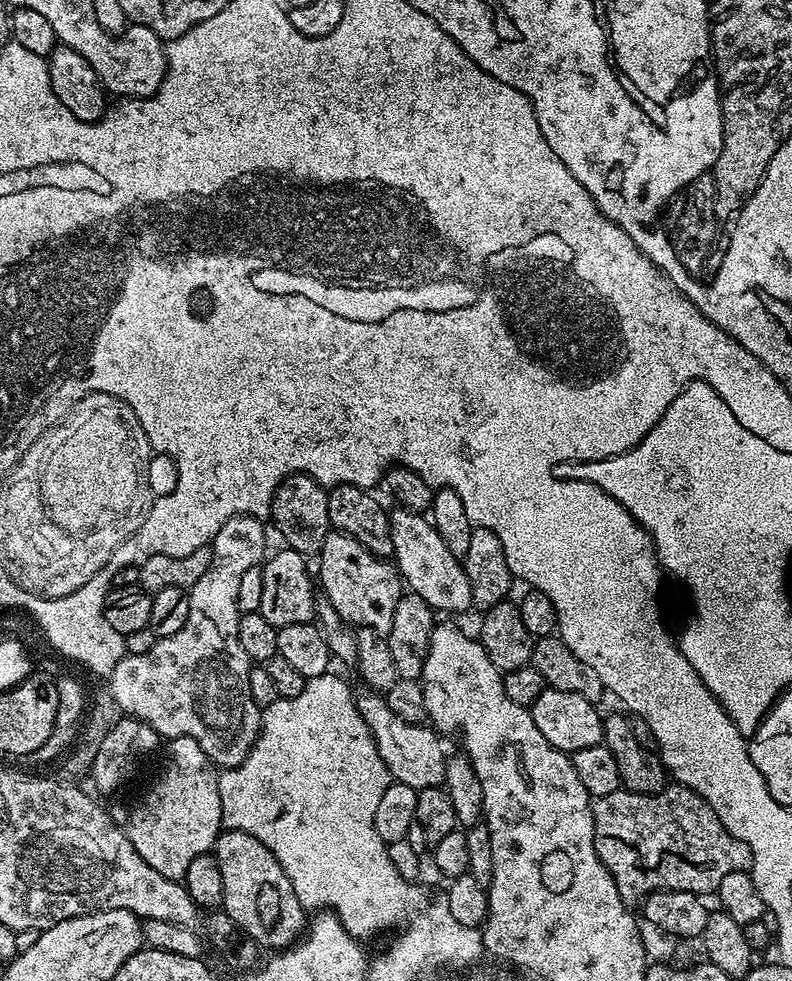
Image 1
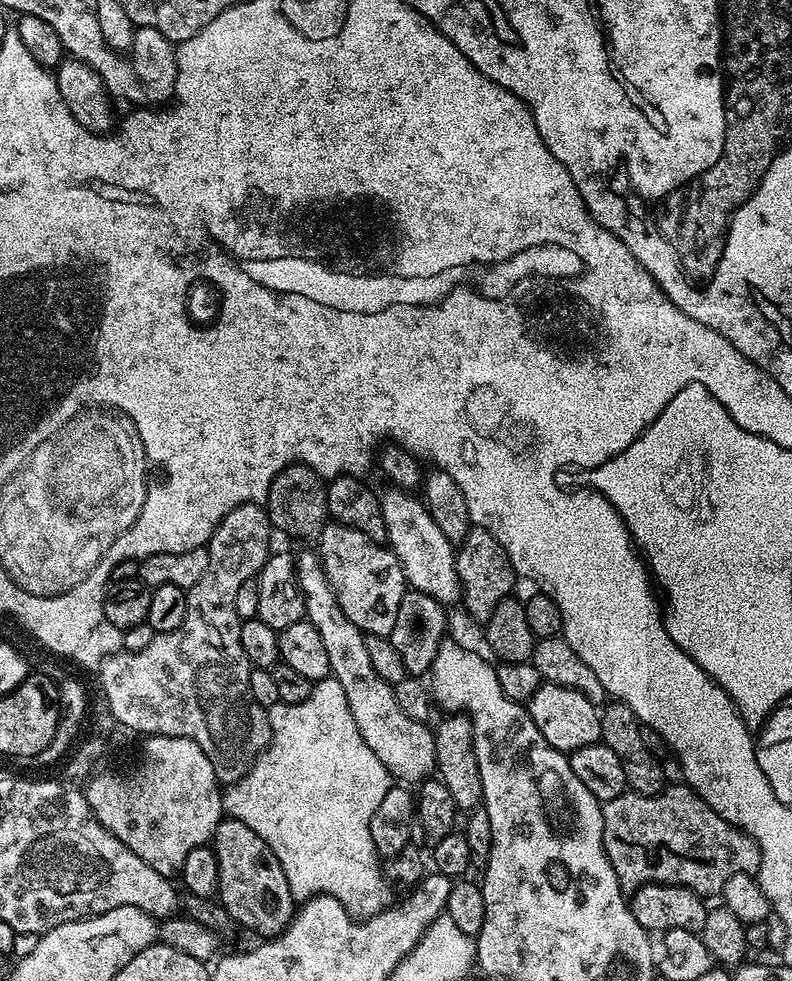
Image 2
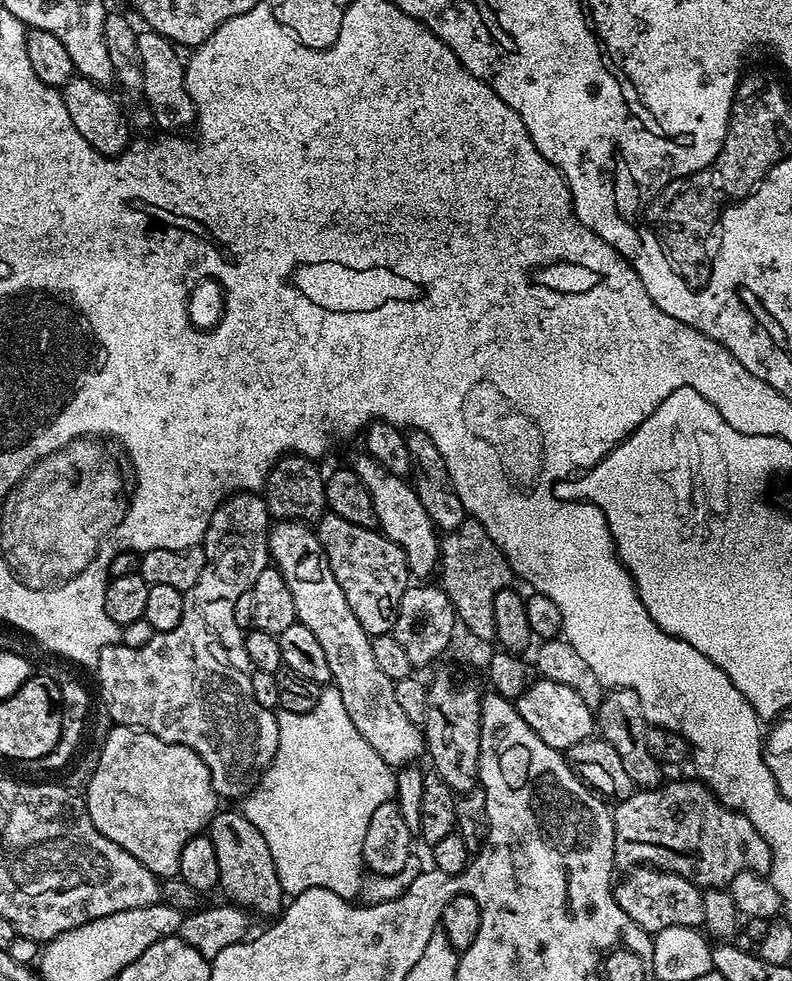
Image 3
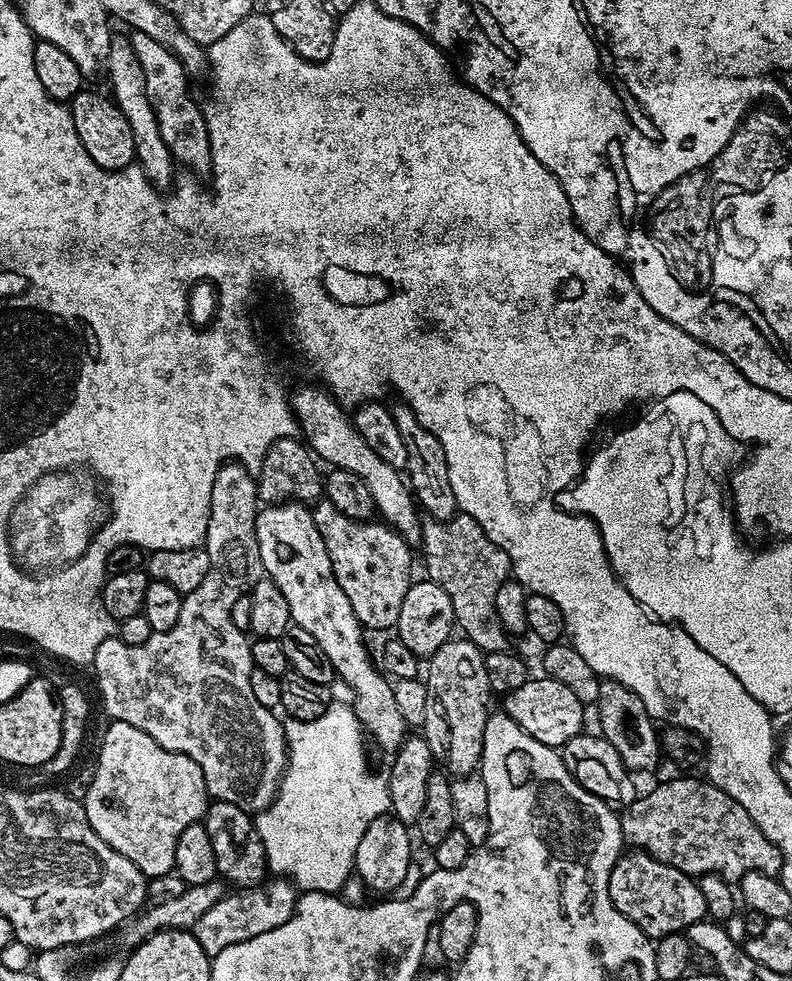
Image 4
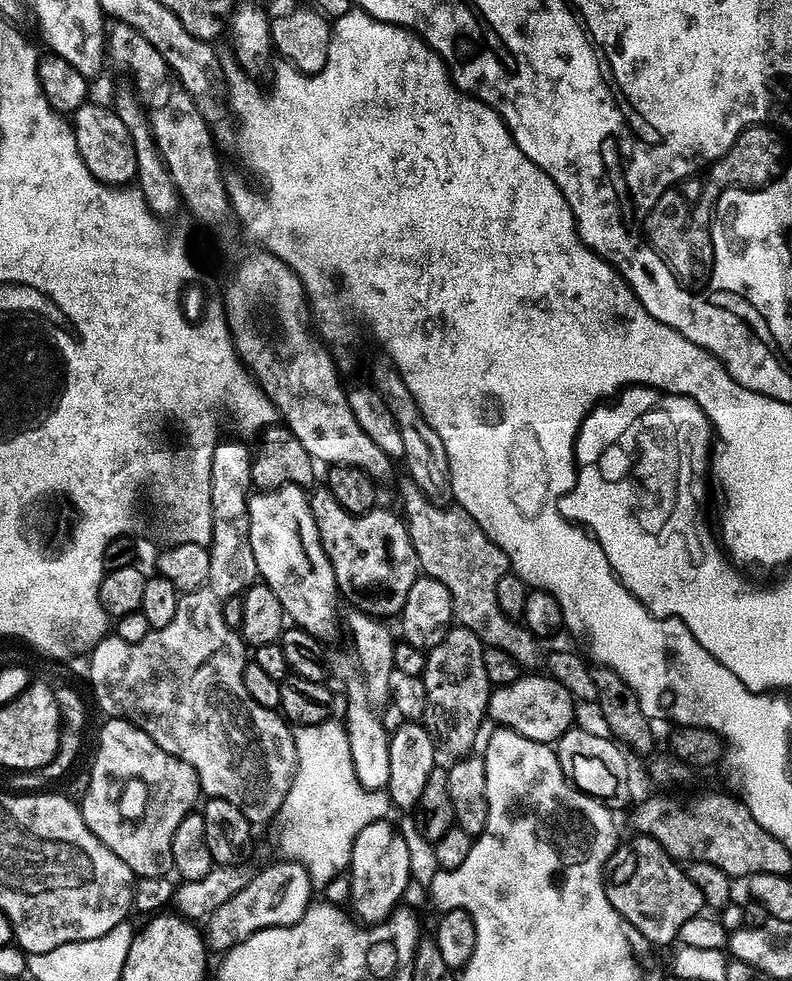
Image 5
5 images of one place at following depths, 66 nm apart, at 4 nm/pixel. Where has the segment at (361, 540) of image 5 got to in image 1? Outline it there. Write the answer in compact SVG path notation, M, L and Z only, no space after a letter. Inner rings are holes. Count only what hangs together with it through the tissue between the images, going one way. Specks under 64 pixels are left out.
M335 530L329 531L318 554L319 560L318 584L322 589L323 599L334 606L341 621L345 625L353 624L348 625L353 629L368 628L364 630L381 638L387 637L390 622L394 622L394 606L398 606L402 595L402 577L399 571L387 559L370 554L366 546Z

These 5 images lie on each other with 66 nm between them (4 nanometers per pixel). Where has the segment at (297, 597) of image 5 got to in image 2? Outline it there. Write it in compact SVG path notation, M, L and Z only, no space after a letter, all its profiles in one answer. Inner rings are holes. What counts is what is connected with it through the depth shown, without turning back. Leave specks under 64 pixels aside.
M315 551L304 552L295 557L294 563L304 595L305 617L314 630L322 634L326 655L330 657L331 679L339 682L346 694L346 702L350 702L350 714L354 714L358 734L362 734L366 746L370 746L370 750L374 750L374 755L382 761L382 766L386 766L393 781L404 786L419 785L437 771L435 731L425 721L402 714L395 687L387 684L378 670L374 670L370 650L366 650L365 633L360 632L346 614L342 614L342 606L338 606L338 598L326 578L319 555Z

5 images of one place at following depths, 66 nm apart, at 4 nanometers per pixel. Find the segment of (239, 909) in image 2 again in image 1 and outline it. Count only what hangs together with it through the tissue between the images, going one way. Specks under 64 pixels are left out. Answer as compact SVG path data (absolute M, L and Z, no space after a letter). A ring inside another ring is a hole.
M231 830L221 831L214 855L222 870L224 913L234 918L237 928L252 939L253 945L261 944L271 950L293 947L305 935L306 909L298 902L298 894L294 894L294 886L290 886L290 878L286 878L286 870L282 870L278 858L258 838Z

